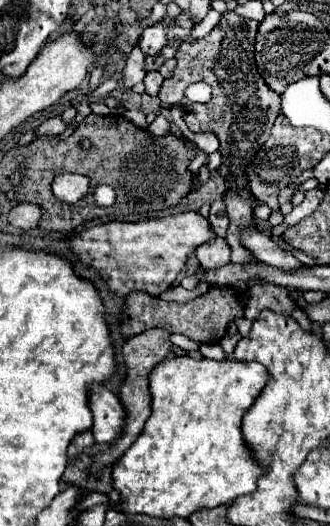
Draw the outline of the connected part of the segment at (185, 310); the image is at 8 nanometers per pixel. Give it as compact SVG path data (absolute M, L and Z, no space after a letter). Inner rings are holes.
M211 285L207 293L199 295L197 299L185 305L169 303L159 297L145 295L143 291L133 291L125 297L125 309L121 311L119 329L125 337L133 337L151 327L159 327L159 329L167 329L169 333L183 333L185 337L197 343L219 343L227 331L227 325L233 319L245 315L245 305L246 296L232 286Z

